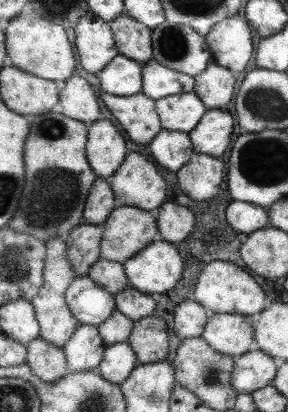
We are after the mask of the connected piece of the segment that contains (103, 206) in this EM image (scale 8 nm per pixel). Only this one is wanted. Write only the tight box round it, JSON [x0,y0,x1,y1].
[82,178,116,226]

